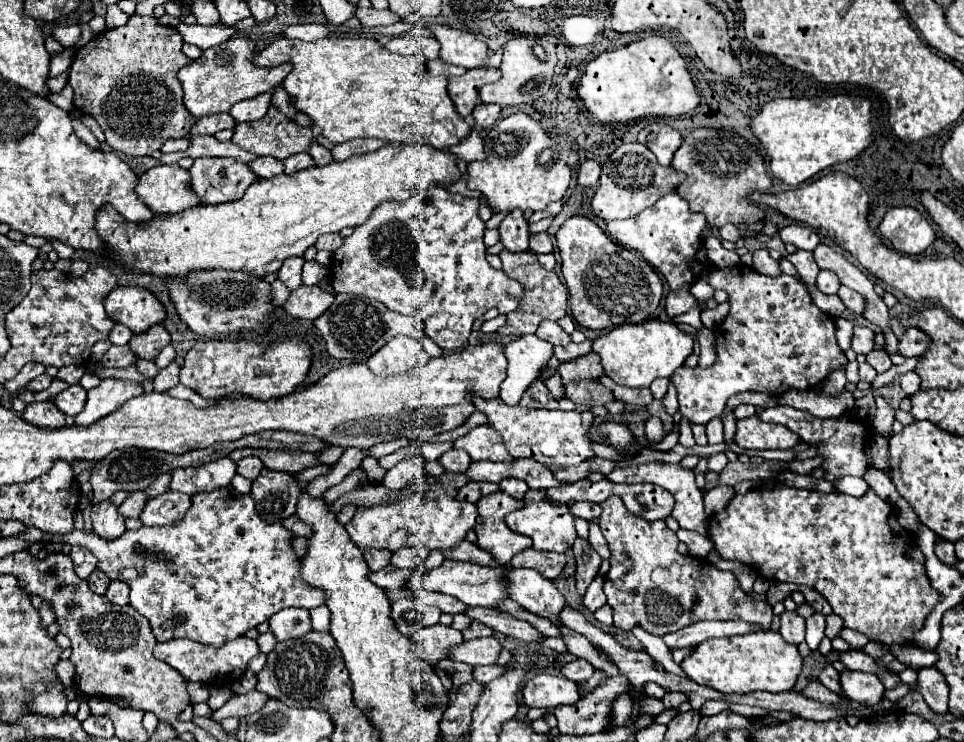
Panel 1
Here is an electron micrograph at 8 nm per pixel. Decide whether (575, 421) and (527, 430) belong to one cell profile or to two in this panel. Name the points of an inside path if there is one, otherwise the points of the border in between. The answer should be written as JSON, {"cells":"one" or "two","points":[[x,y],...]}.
{"cells":"one","points":[[531,431]]}

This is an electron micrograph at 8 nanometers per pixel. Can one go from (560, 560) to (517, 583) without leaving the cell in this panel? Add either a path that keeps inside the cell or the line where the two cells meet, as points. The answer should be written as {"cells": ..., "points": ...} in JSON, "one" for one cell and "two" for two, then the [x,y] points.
{"cells":"two","points":[[509,567],[535,569],[536,571],[539,571],[546,579],[552,580],[554,582]]}

